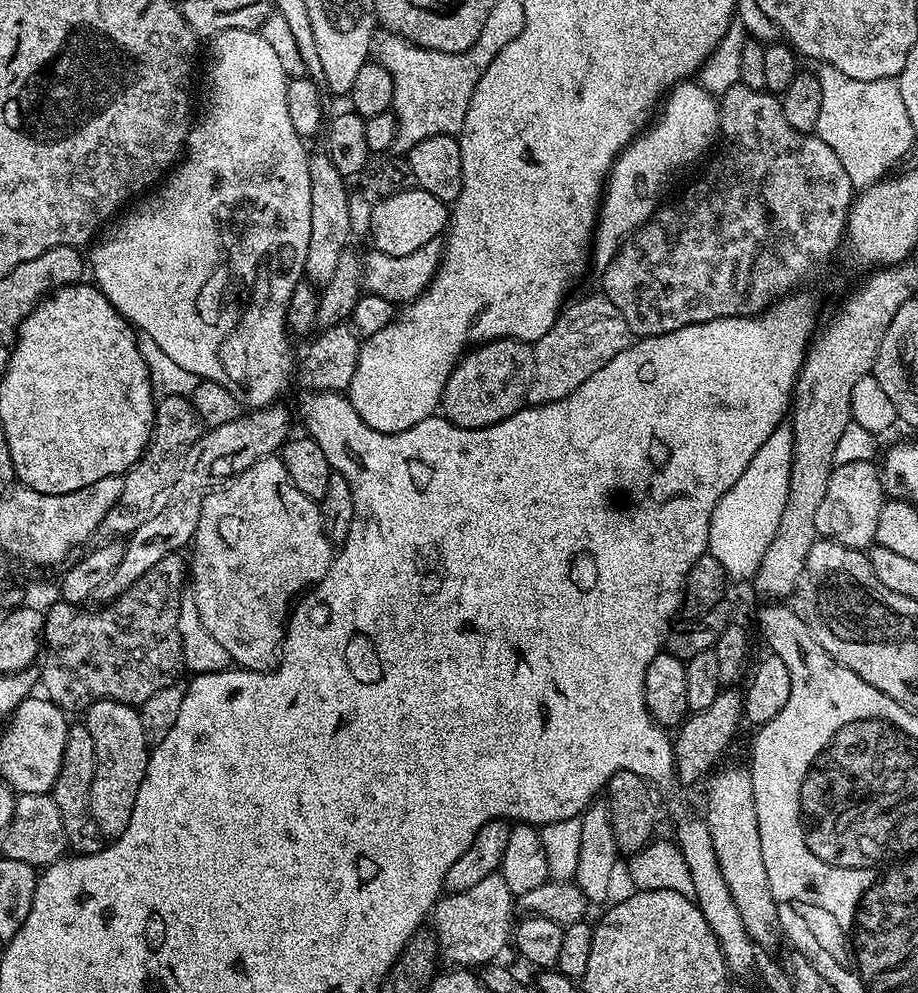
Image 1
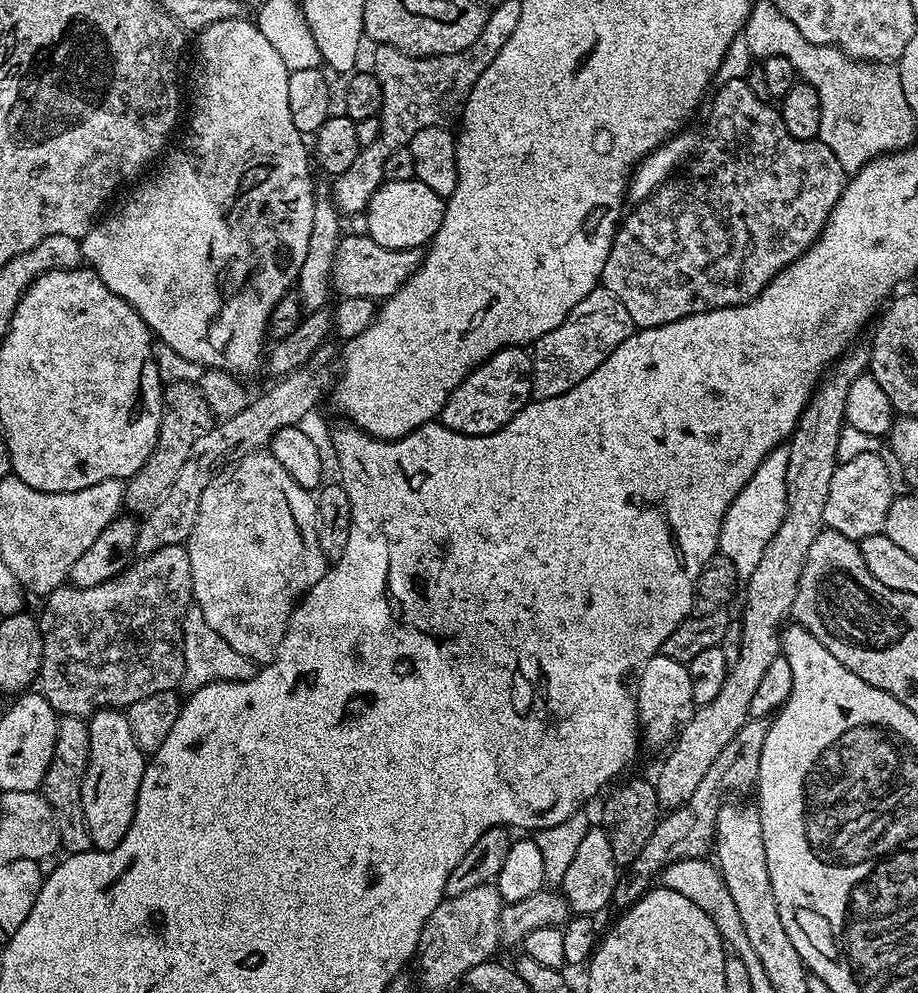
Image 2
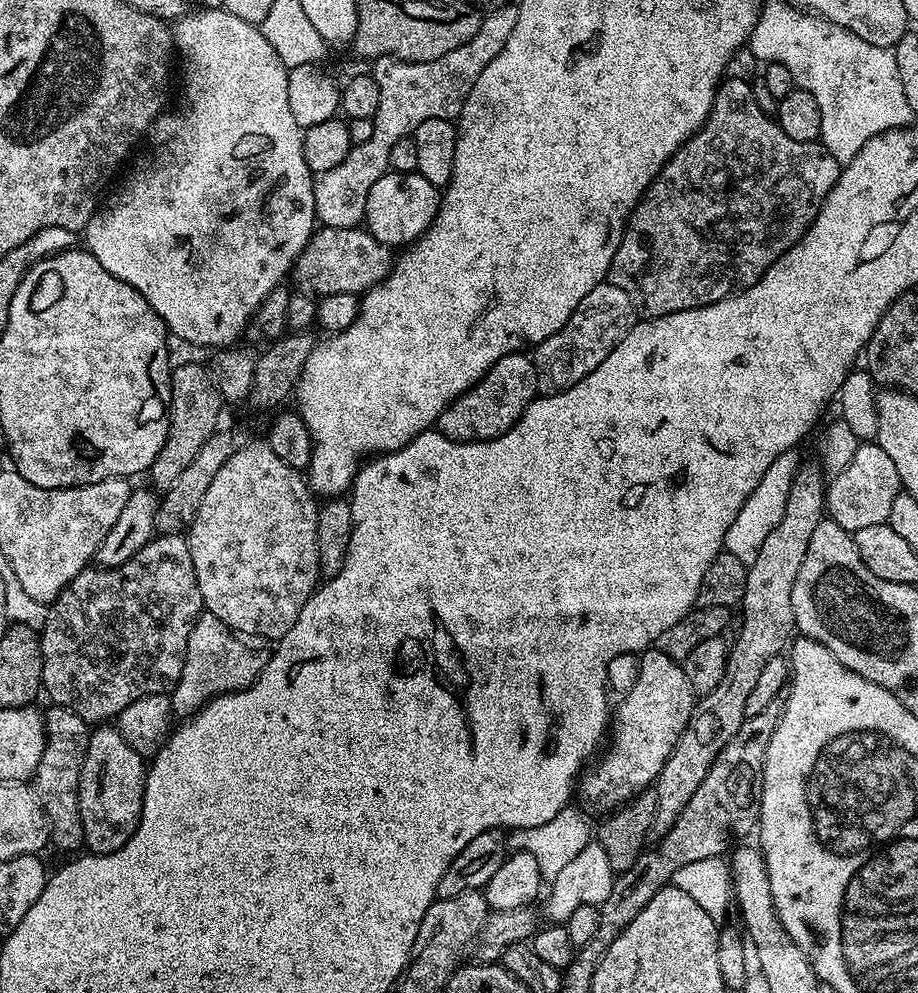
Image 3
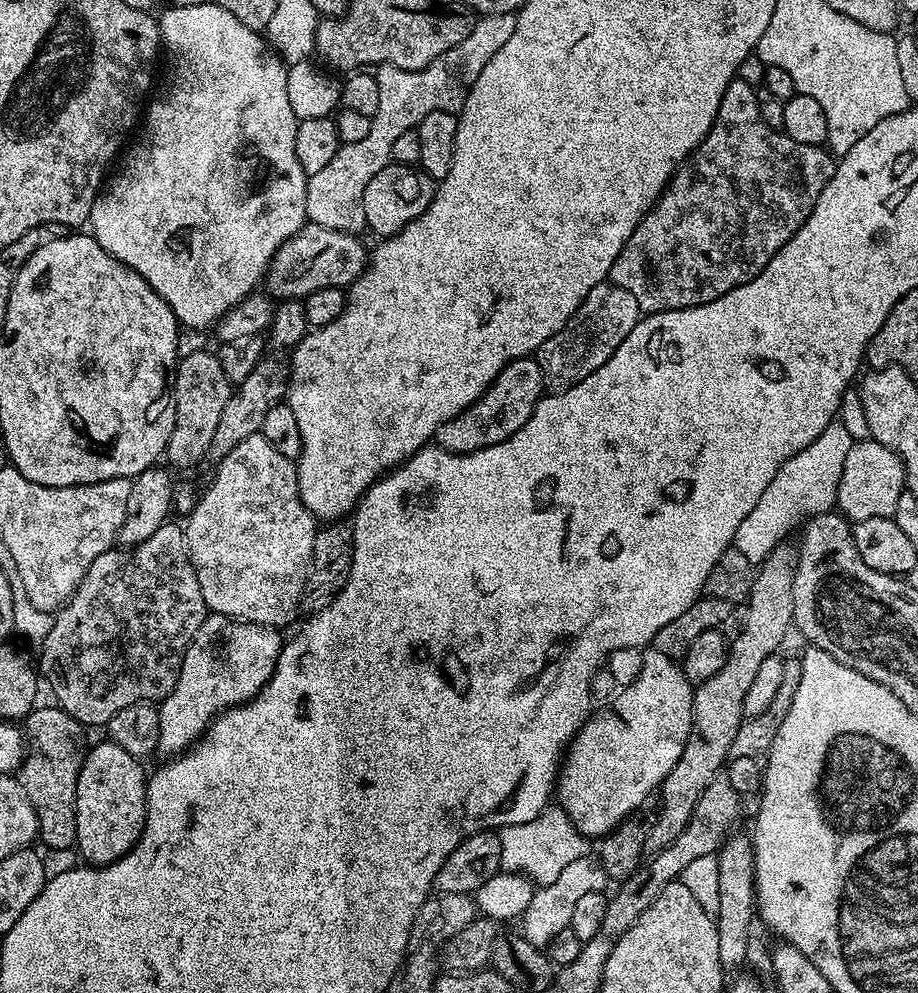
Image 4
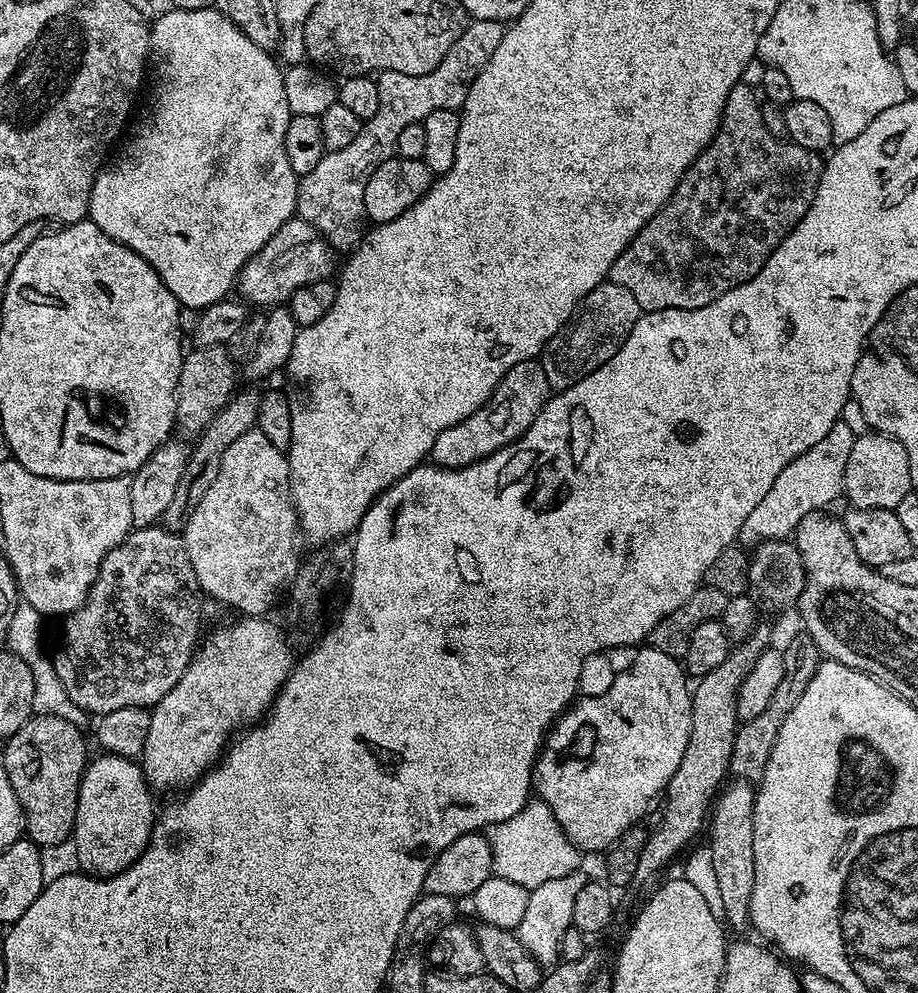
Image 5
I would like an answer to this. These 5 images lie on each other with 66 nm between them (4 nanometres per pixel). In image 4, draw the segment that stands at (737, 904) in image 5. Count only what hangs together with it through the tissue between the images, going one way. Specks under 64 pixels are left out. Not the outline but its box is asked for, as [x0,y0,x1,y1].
[714,835,756,974]

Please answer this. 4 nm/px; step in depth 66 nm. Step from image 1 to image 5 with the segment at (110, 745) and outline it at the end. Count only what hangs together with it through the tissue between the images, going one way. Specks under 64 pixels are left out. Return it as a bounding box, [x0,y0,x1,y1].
[71,754,158,878]

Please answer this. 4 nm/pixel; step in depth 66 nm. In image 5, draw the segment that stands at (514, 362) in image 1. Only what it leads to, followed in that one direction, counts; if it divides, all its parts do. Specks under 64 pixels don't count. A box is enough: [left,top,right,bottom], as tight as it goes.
[431,359,549,468]

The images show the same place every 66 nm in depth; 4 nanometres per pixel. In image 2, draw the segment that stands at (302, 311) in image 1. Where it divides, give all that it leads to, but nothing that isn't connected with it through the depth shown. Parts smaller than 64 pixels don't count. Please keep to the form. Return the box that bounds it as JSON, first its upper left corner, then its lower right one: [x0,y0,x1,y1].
[267,191,342,341]

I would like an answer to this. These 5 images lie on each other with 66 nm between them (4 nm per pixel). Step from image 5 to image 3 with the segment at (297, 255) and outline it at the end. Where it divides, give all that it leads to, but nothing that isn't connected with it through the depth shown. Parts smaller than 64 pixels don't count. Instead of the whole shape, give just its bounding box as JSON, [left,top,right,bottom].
[290,227,393,298]

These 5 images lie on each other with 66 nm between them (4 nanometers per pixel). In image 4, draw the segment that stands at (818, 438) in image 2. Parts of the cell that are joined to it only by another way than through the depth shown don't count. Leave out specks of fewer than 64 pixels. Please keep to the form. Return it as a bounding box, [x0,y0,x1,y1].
[644,542,798,854]

